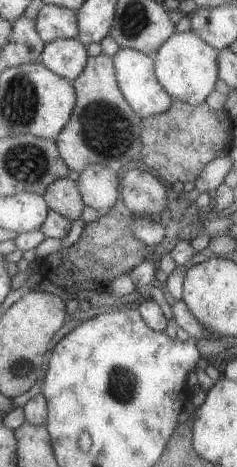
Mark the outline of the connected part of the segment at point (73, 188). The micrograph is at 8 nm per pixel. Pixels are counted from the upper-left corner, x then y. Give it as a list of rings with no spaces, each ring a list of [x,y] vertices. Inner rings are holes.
[[[67,177],[55,179],[42,194],[49,209],[70,221],[77,220],[83,210],[83,201],[75,181]]]

